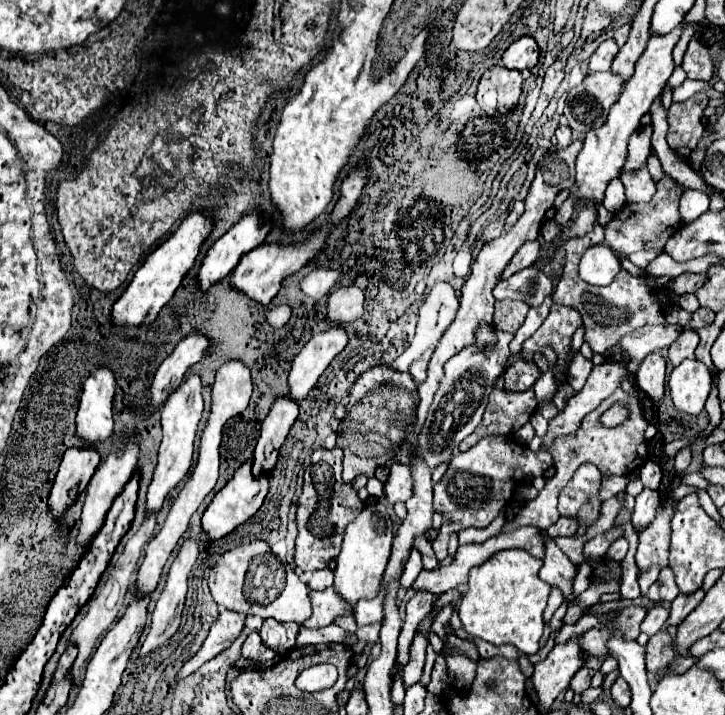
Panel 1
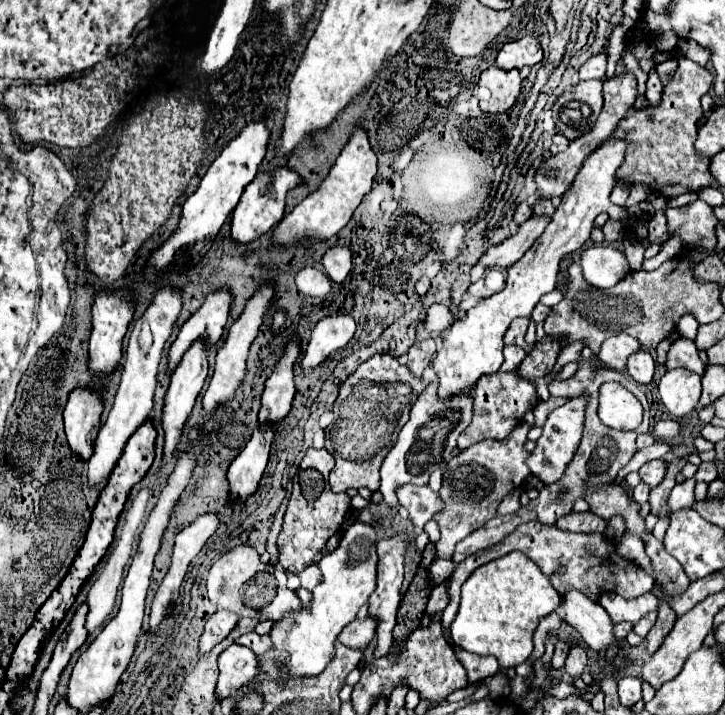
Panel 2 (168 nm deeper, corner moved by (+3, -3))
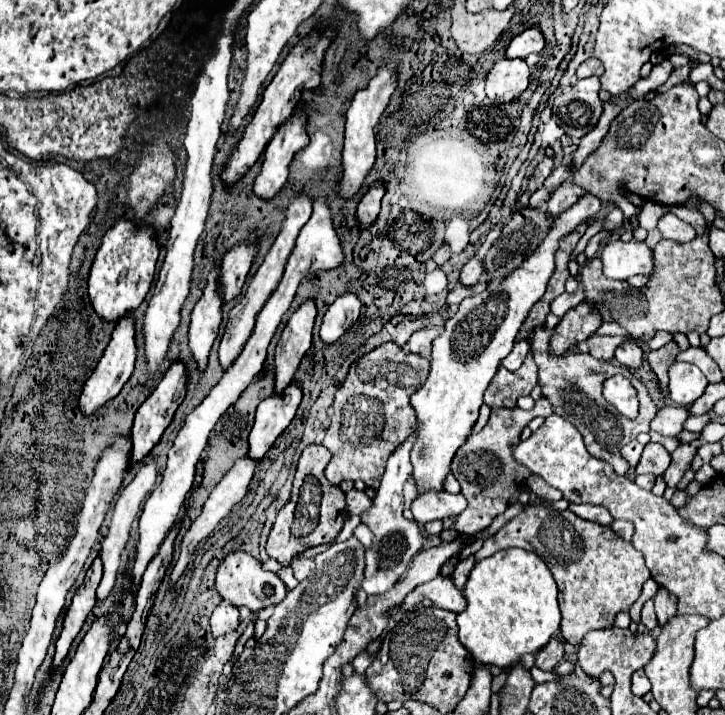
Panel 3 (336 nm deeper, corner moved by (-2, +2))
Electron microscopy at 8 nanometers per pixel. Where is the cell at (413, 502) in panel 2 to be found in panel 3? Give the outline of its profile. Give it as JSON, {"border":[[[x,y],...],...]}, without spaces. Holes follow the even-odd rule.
{"border":[[[425,490],[411,504],[411,512],[419,524],[461,514],[465,508],[467,500],[461,494],[449,494],[445,490]]]}

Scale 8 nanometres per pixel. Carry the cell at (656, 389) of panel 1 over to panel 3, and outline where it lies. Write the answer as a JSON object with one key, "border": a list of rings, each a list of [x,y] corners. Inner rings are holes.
{"border":[[[629,340],[629,342],[621,344],[621,348],[617,348],[615,360],[627,368],[641,368],[641,364],[645,360],[645,352],[641,350],[641,346],[635,340]]]}

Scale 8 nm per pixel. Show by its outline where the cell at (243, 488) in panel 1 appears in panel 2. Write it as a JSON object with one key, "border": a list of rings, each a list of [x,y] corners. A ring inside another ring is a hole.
{"border":[[[264,423],[254,429],[250,441],[228,469],[230,495],[234,495],[236,499],[246,499],[256,491],[268,463],[272,441],[274,441],[272,423]]]}

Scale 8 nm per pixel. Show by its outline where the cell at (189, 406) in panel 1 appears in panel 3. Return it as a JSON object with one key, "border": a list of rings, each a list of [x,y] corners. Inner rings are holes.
{"border":[[[215,268],[209,274],[209,280],[207,280],[201,300],[195,304],[195,308],[191,312],[189,348],[191,348],[191,354],[197,364],[199,374],[203,374],[207,368],[209,352],[211,352],[211,346],[219,332],[221,306],[223,306],[223,302],[217,294],[217,268]]]}

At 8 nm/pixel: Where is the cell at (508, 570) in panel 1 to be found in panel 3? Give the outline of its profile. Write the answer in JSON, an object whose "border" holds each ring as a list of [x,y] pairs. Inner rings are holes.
{"border":[[[507,548],[477,562],[463,594],[467,608],[457,616],[459,640],[477,662],[501,668],[513,666],[521,656],[541,650],[559,630],[559,588],[535,552]]]}

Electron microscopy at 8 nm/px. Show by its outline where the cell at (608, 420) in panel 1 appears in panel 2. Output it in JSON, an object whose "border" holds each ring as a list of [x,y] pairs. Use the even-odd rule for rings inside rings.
{"border":[[[604,383],[598,395],[598,415],[604,425],[628,431],[642,421],[642,405],[620,383]]]}

